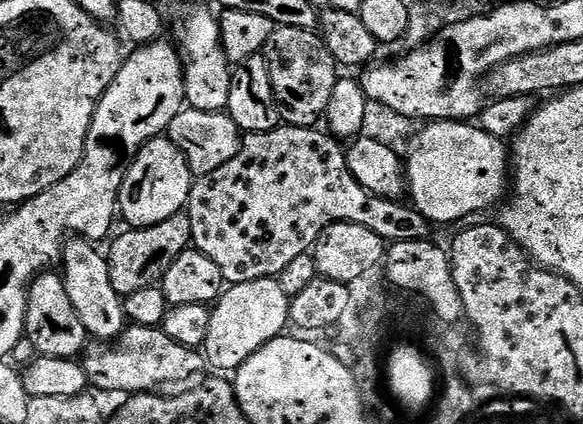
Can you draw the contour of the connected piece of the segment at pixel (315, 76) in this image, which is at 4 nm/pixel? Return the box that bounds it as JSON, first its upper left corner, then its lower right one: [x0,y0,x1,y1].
[262,26,338,127]

